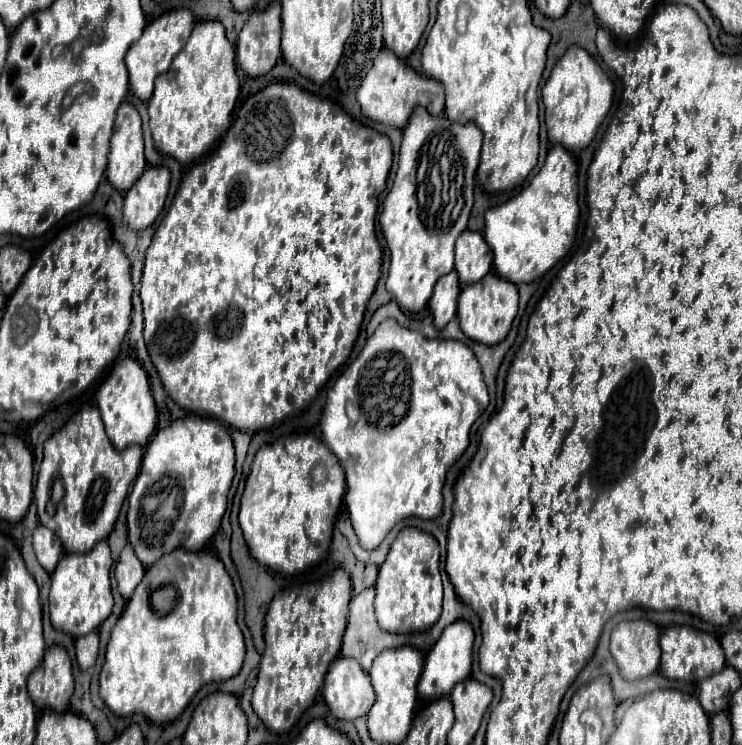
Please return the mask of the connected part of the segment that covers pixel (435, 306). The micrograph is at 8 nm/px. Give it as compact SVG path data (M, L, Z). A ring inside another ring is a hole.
M449 272L437 280L435 292L429 300L429 308L433 312L433 322L437 328L445 328L447 322L457 312L457 298L461 294L457 272Z

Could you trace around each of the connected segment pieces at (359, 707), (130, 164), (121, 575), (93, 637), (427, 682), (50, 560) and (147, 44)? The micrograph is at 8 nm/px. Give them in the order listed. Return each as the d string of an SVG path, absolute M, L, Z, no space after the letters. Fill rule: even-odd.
M353 658L333 660L325 674L321 694L329 712L337 720L361 718L375 702L369 674Z
M123 102L117 110L117 120L111 136L111 152L107 166L107 180L115 190L127 192L141 172L145 172L147 162L143 156L143 136L141 136L141 116L139 112Z
M127 544L115 566L117 588L125 600L129 600L133 596L133 592L139 586L143 576L145 576L145 566L137 560L137 556L133 554L133 548Z
M91 632L85 634L81 638L77 638L75 642L75 650L77 650L77 662L81 670L87 670L95 664L97 656L99 656L99 634Z
M457 620L453 624L449 624L445 628L445 632L441 634L439 642L429 650L427 658L425 658L425 666L423 666L423 674L419 678L419 688L417 694L423 700L433 700L433 698L441 698L447 696L453 686L461 680L467 680L471 676L471 664L473 664L473 642L475 642L475 634L469 622L465 620Z
M37 526L33 532L33 550L35 556L39 560L39 564L51 574L53 568L57 566L57 560L63 556L63 548L61 542L57 540L57 536L53 536L53 532L49 532L49 528L45 526Z
M179 8L167 16L161 16L157 20L153 20L141 40L137 40L137 44L133 44L125 56L125 62L127 62L127 68L129 68L129 86L131 86L131 92L139 98L139 100L149 100L151 94L153 94L153 82L157 76L165 74L171 64L173 64L173 58L181 52L181 48L185 46L191 30L193 30L193 24L195 24L195 18L191 14L191 10L187 8Z

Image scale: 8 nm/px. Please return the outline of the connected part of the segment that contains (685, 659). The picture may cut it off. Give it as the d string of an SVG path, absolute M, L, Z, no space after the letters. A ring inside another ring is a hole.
M669 626L661 632L661 666L659 672L671 680L691 680L699 682L705 676L713 676L725 668L725 654L721 652L721 644L715 636L701 632L693 626Z

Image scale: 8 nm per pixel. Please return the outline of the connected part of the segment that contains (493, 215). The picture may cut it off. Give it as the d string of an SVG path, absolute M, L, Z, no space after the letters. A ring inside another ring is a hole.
M553 146L543 168L533 176L529 186L501 206L487 210L483 236L493 250L493 268L497 276L513 282L533 282L555 266L571 248L579 220L577 204L577 164L573 156Z

